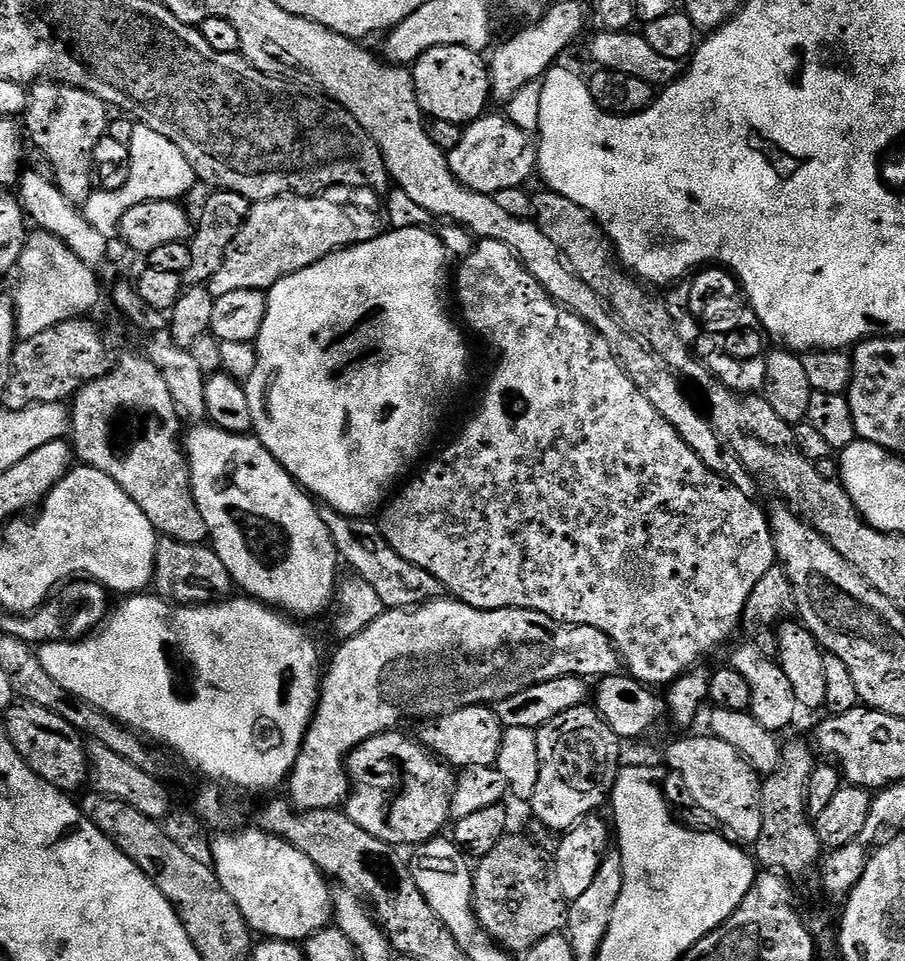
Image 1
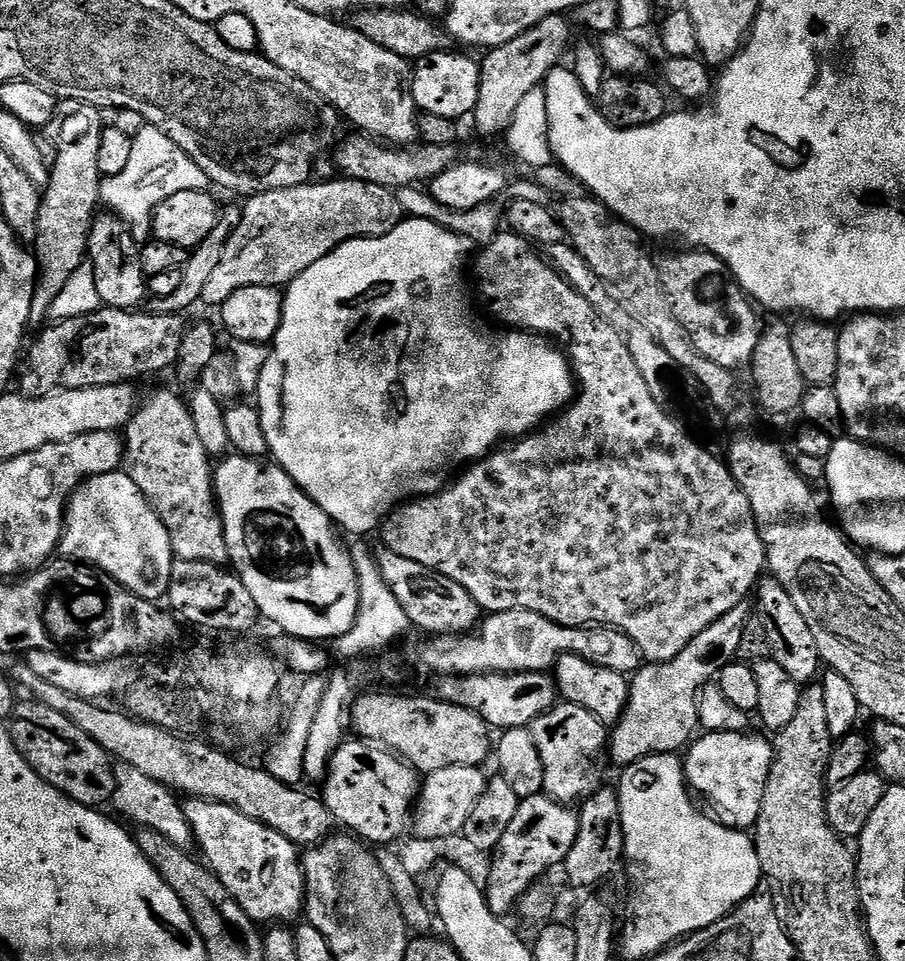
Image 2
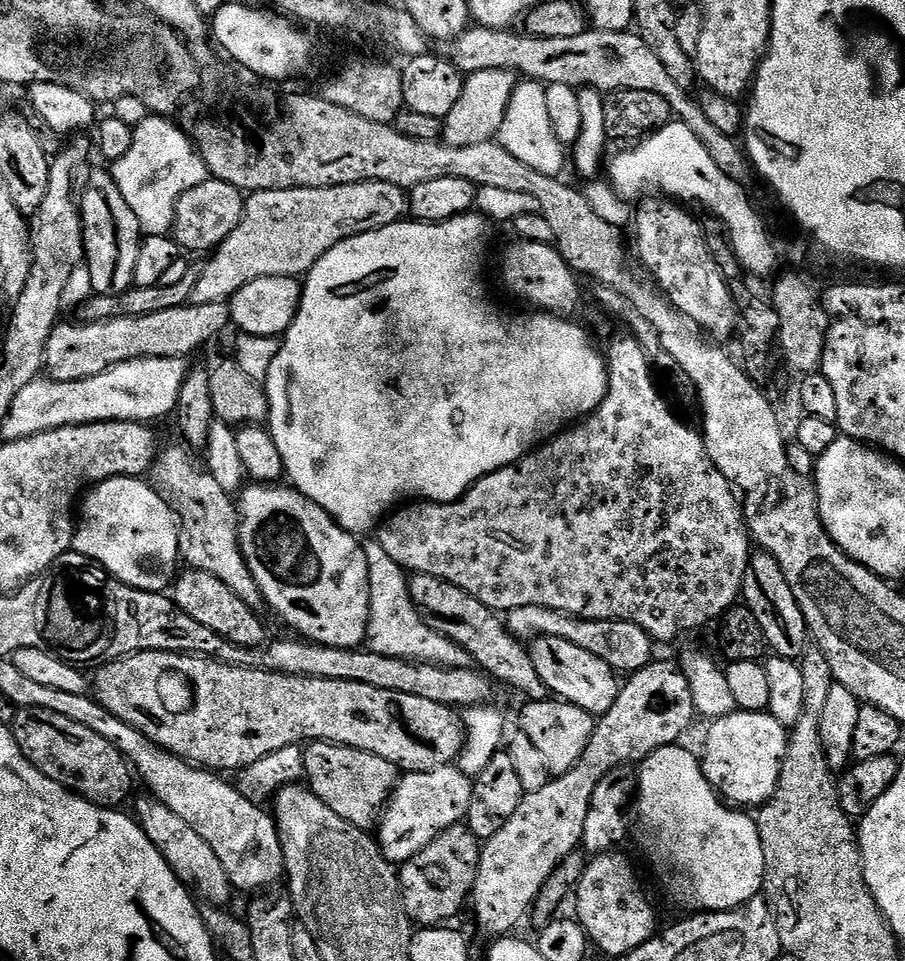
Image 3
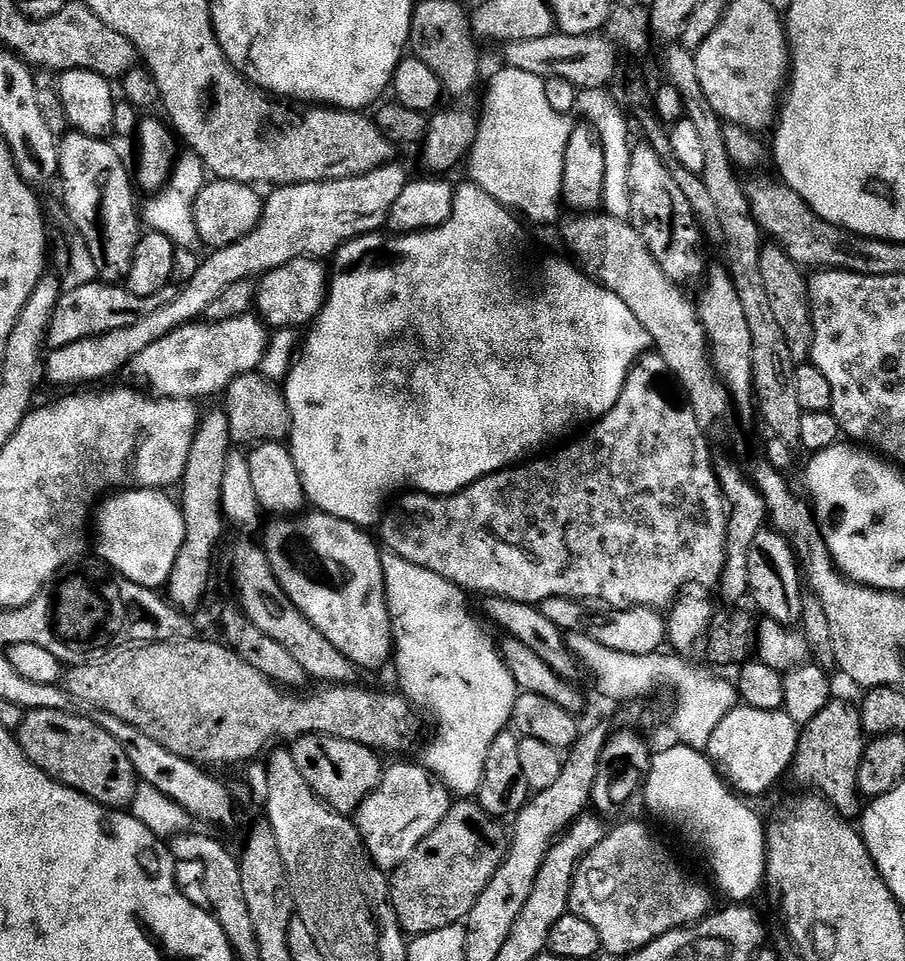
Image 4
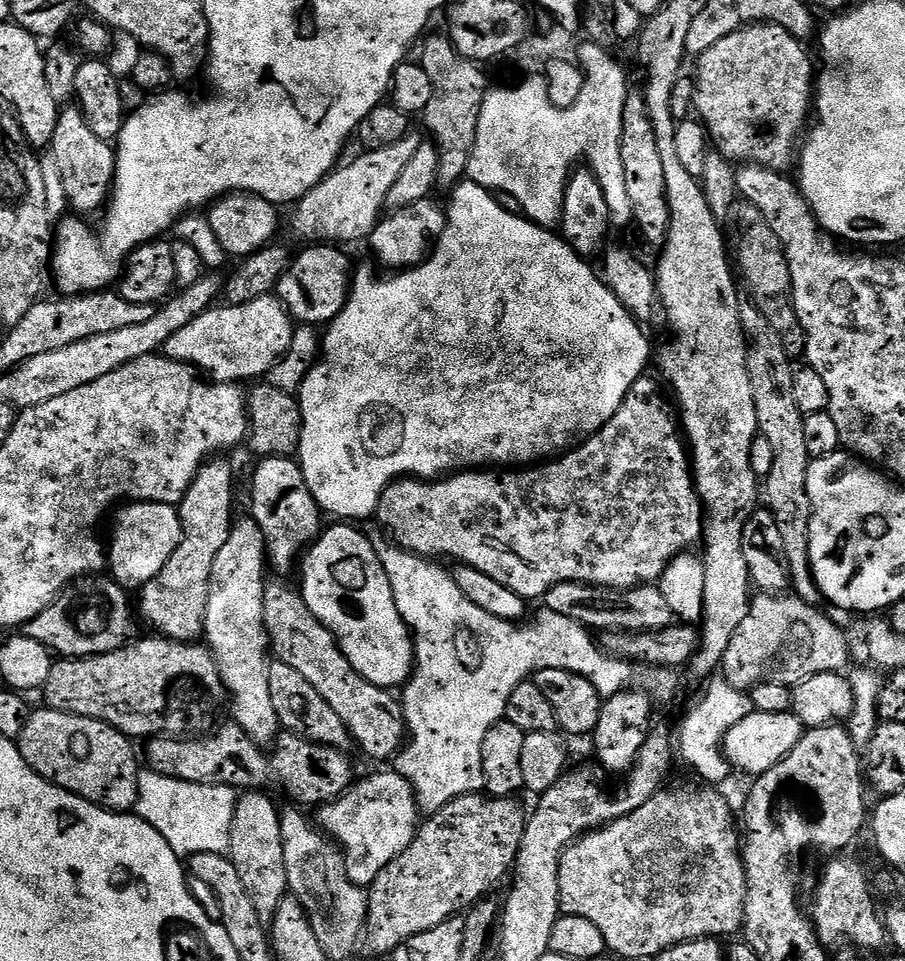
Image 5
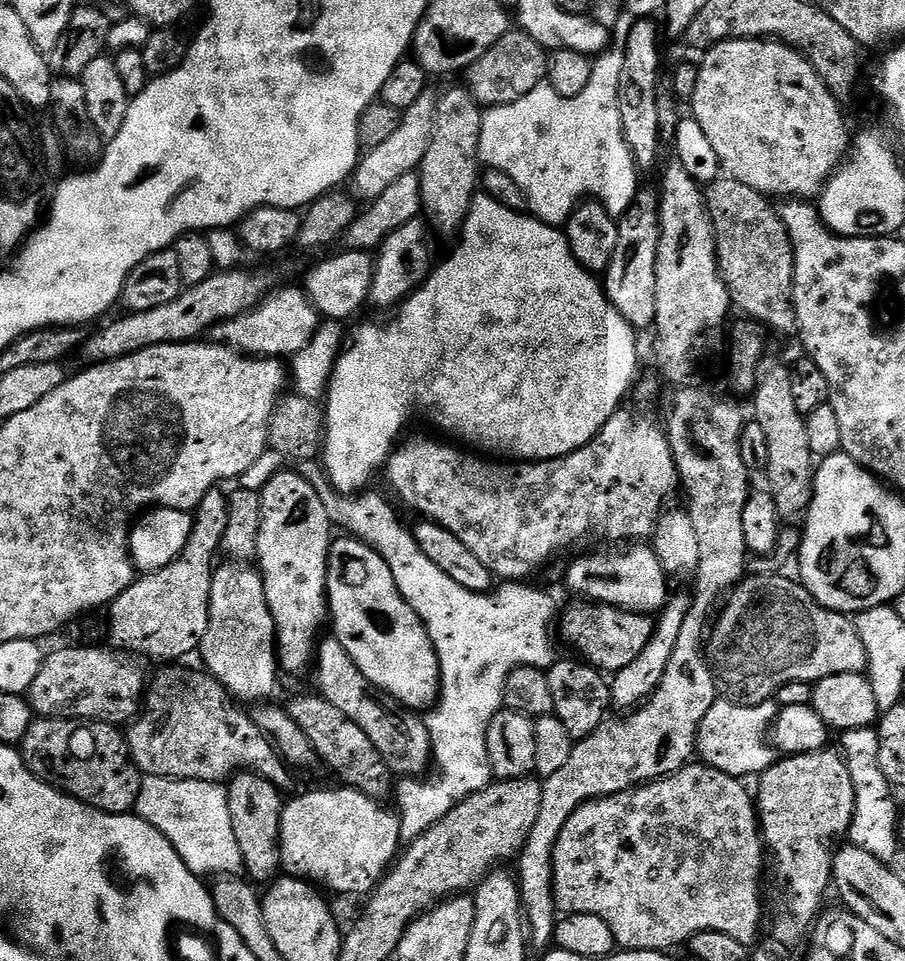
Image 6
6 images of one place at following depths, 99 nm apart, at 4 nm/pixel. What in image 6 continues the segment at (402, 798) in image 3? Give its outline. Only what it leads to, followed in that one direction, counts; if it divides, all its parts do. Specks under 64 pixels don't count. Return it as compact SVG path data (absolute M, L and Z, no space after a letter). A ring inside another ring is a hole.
M335 787L325 792L304 792L285 803L280 862L289 876L299 876L316 886L325 884L344 896L364 898L375 891L401 851L400 817L357 788Z

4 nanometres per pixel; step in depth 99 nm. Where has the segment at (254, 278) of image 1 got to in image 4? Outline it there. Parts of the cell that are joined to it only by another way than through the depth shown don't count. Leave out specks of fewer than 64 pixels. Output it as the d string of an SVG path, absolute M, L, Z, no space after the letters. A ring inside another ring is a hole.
M389 162L378 170L345 180L276 188L273 196L265 199L264 213L254 231L230 246L215 249L212 257L201 263L194 278L190 278L190 282L183 285L166 306L154 310L154 314L146 314L146 318L134 322L134 326L51 349L42 364L47 383L61 384L64 388L70 384L93 385L90 383L94 380L102 380L119 368L131 365L134 357L142 354L146 346L154 346L158 338L166 338L166 334L178 330L183 324L199 321L207 313L210 302L216 301L222 290L234 286L234 282L259 278L298 258L331 257L351 240L379 233L388 223L390 206L394 206L398 194L402 194L410 179L403 166L396 163Z

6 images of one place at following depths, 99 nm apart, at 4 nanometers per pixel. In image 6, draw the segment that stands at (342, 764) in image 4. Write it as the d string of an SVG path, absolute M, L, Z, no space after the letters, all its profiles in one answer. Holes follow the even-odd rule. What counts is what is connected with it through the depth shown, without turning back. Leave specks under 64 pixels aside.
M164 666L156 677L151 677L146 688L142 711L126 728L126 739L132 760L144 776L165 776L171 780L197 780L224 784L237 772L257 772L274 787L287 790L292 784L293 769L276 751L268 735L259 728L255 719L243 712L241 705L214 677L203 671L191 672L184 666Z

